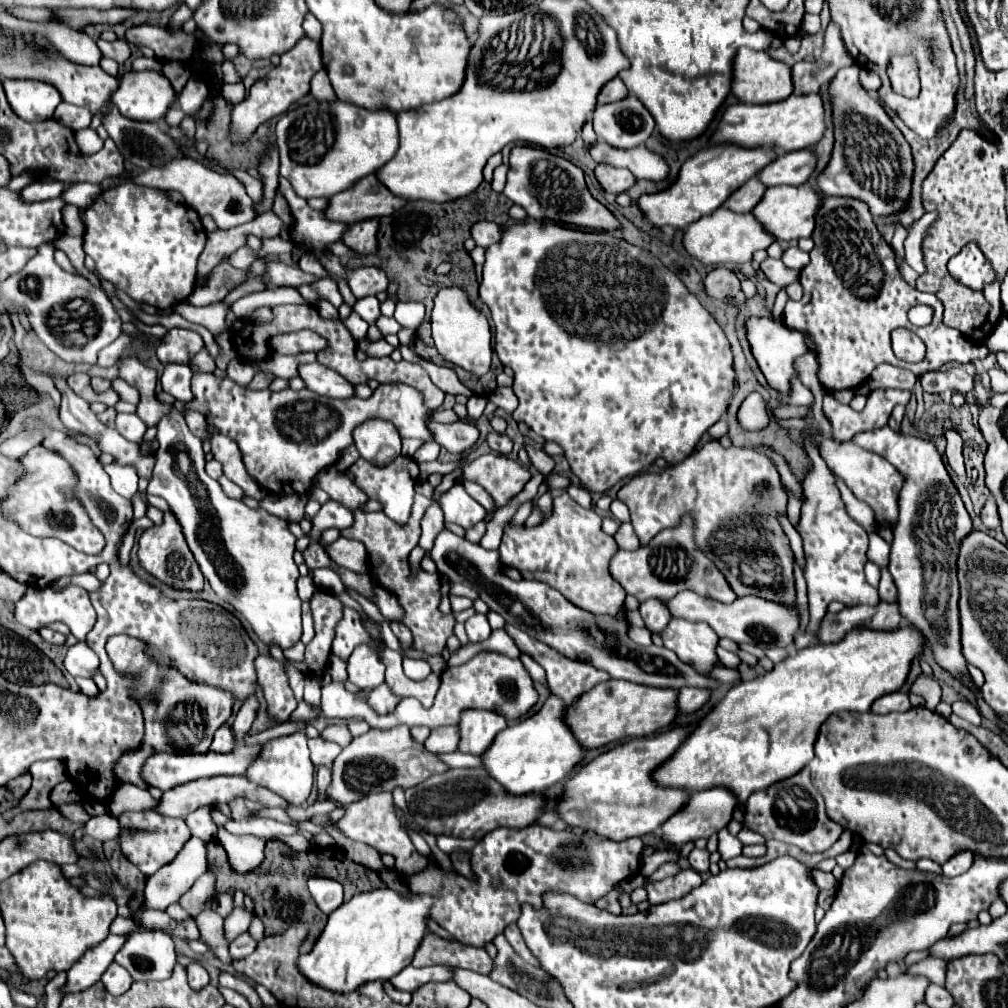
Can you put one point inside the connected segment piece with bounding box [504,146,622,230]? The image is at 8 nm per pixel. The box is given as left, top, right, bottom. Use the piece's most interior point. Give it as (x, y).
(546, 186)

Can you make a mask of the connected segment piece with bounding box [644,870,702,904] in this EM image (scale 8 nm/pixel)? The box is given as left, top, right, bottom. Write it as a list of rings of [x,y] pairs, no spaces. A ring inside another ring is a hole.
[[[682,870],[676,876],[664,878],[660,882],[646,882],[644,888],[648,892],[648,902],[650,904],[662,904],[674,898],[682,898],[684,894],[688,894],[692,888],[700,886],[702,878],[698,872],[694,870]]]

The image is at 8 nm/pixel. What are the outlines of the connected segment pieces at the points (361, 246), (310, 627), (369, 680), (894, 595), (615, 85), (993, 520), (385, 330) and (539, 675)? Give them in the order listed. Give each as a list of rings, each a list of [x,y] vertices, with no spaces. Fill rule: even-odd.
[[[372,218],[372,220],[362,220],[352,224],[352,228],[344,234],[344,244],[348,248],[352,248],[354,252],[366,256],[378,250],[378,242],[376,242],[376,234],[378,234],[378,224],[380,218]]]
[[[302,602],[302,642],[308,644],[310,638],[314,636],[314,622],[312,622],[312,614],[310,614],[310,606],[308,602]]]
[[[358,646],[348,664],[348,680],[358,690],[374,690],[384,682],[384,664],[376,650],[370,650],[368,646]]]
[[[888,566],[886,568],[880,568],[882,572],[882,578],[880,578],[880,588],[878,588],[878,594],[882,600],[886,602],[896,602],[898,600],[898,592],[896,592],[896,586],[892,582],[892,576],[888,574]]]
[[[612,78],[598,94],[598,104],[618,102],[618,100],[624,100],[626,96],[628,96],[628,88],[624,86],[624,82],[620,78]]]
[[[992,496],[986,500],[986,504],[984,504],[982,512],[980,512],[980,518],[982,518],[982,524],[986,528],[998,528],[1000,526],[1000,516],[998,516],[998,508],[996,508],[996,500]],[[988,504],[992,504],[992,506],[988,506]]]
[[[380,316],[378,320],[376,320],[376,326],[378,326],[378,330],[386,336],[386,334],[398,334],[398,330],[400,330],[400,324],[394,320],[394,318],[386,318],[386,316]]]
[[[522,654],[522,664],[526,666],[526,670],[530,672],[530,676],[536,680],[536,682],[540,682],[544,688],[548,688],[548,682],[546,682],[546,674],[544,674],[544,670],[530,658],[530,656],[526,656],[526,654]]]

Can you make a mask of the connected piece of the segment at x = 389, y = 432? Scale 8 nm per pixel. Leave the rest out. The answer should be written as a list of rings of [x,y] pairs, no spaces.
[[[368,420],[354,430],[354,444],[360,456],[376,466],[386,466],[400,456],[400,434],[386,420]]]

